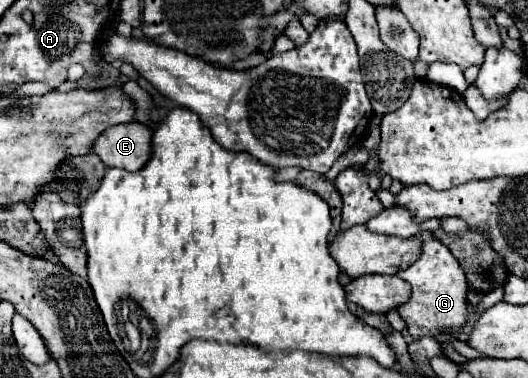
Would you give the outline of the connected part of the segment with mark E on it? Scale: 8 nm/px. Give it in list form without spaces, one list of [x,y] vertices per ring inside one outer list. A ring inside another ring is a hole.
[[[139,121],[113,125],[93,141],[91,151],[97,153],[107,167],[137,171],[149,161],[151,135],[153,131]]]

